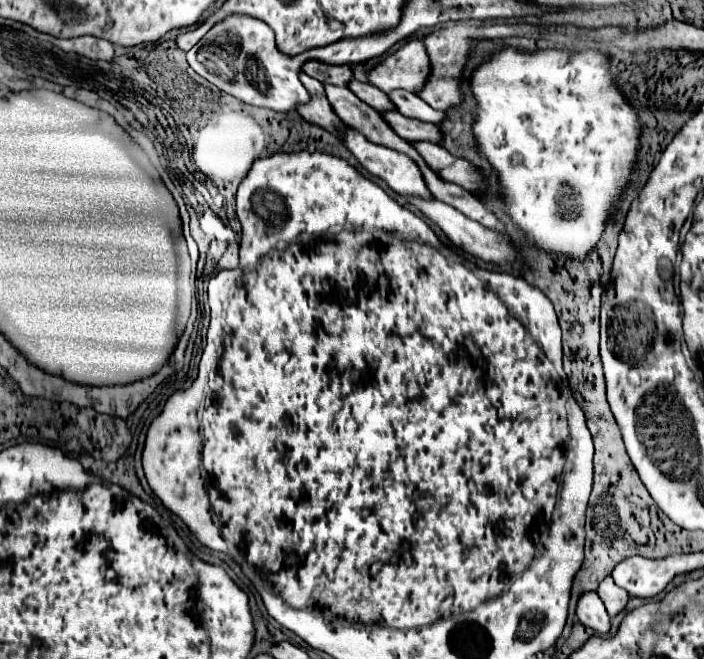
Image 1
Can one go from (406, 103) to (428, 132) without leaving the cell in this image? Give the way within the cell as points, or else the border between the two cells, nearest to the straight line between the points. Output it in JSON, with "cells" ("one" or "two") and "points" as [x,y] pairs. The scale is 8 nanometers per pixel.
{"cells":"two","points":[[396,111],[399,111],[401,114],[403,114],[403,116],[408,116],[409,118],[416,118],[422,120],[423,122],[441,125]]}

